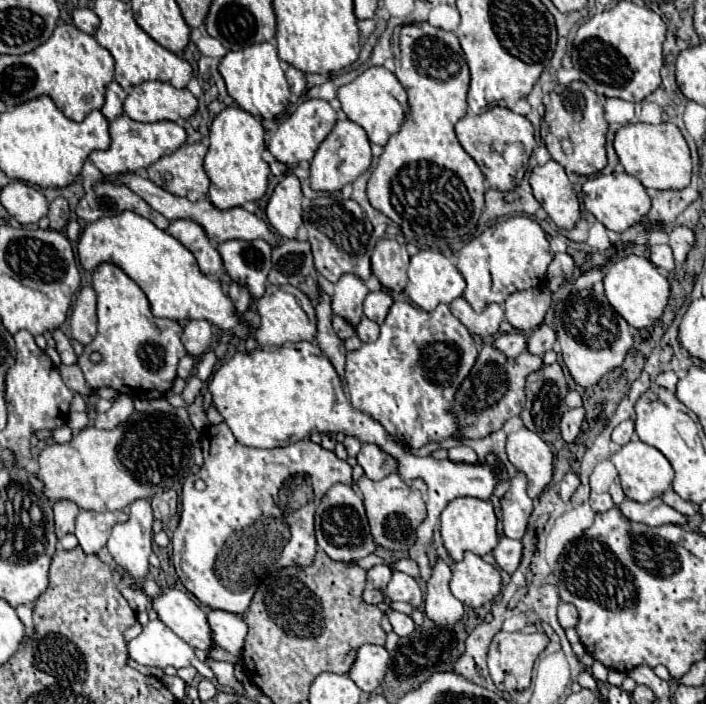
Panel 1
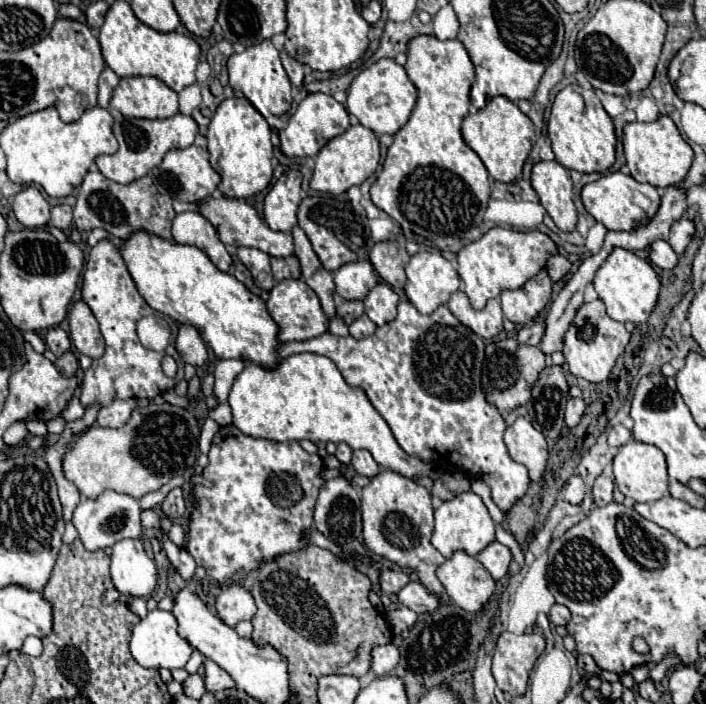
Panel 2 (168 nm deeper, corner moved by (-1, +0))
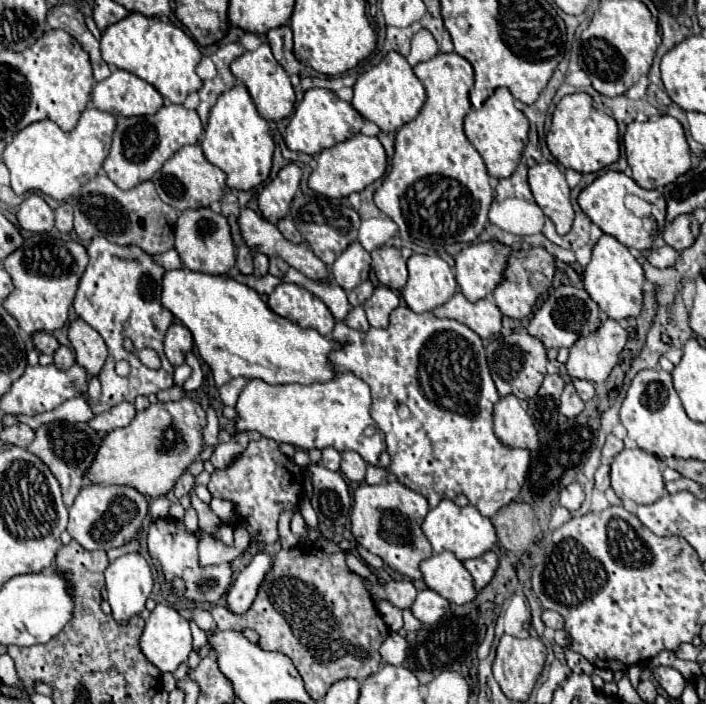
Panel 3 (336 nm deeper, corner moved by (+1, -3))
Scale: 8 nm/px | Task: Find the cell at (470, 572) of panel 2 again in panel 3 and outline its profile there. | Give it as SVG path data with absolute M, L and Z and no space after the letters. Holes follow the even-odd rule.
M443 551L425 559L421 563L421 571L425 585L443 595L447 601L455 605L475 601L477 589L473 587L473 577L451 551Z

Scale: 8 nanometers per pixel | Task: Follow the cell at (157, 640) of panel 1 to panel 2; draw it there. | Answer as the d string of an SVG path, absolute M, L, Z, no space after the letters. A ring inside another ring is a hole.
M151 610L135 628L133 628L133 638L131 638L131 654L133 658L145 666L145 668L185 668L193 648L185 638L179 636L177 632L177 620L173 612L165 610Z

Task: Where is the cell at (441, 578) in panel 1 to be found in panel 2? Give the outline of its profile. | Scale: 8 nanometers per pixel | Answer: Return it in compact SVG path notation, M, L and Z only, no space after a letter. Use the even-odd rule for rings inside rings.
M383 468L363 488L361 518L363 518L363 542L373 554L387 558L399 566L403 558L403 566L415 570L425 588L431 588L431 592L439 592L439 596L443 596L443 602L449 600L439 578L435 576L435 568L443 564L445 558L429 542L433 532L433 506L427 488L415 484L411 478L405 478L393 470Z

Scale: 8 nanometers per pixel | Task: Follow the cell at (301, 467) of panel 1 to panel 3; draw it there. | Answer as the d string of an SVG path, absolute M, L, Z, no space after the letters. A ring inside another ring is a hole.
M261 437L259 441L251 441L247 445L247 449L225 469L215 469L211 475L211 481L207 485L209 493L217 499L223 501L231 501L233 503L233 513L235 513L235 525L233 527L245 527L247 533L251 535L251 541L257 541L259 545L271 545L279 539L277 535L277 519L283 511L295 511L299 505L299 495L293 491L293 477L289 475L289 471L293 471L293 459L287 459L287 455L283 455L283 451L279 449L279 443Z

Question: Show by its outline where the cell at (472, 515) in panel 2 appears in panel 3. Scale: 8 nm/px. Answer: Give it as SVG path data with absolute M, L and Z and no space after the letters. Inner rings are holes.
M443 499L435 509L431 509L421 525L425 537L429 539L431 547L435 553L441 553L441 551L451 551L455 553L455 557L459 561L467 561L467 559L475 559L479 555L483 555L485 551L489 551L497 537L495 537L495 529L493 529L493 523L483 517L477 507L473 505L465 505L465 507L459 507L455 505L453 501L449 499Z

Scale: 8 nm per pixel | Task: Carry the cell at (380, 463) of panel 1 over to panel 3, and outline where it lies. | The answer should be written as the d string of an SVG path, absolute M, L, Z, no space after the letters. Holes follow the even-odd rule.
M345 451L341 457L343 457L341 475L345 475L349 481L355 481L355 483L365 481L367 463L363 461L363 457L359 453L355 453L355 451Z

